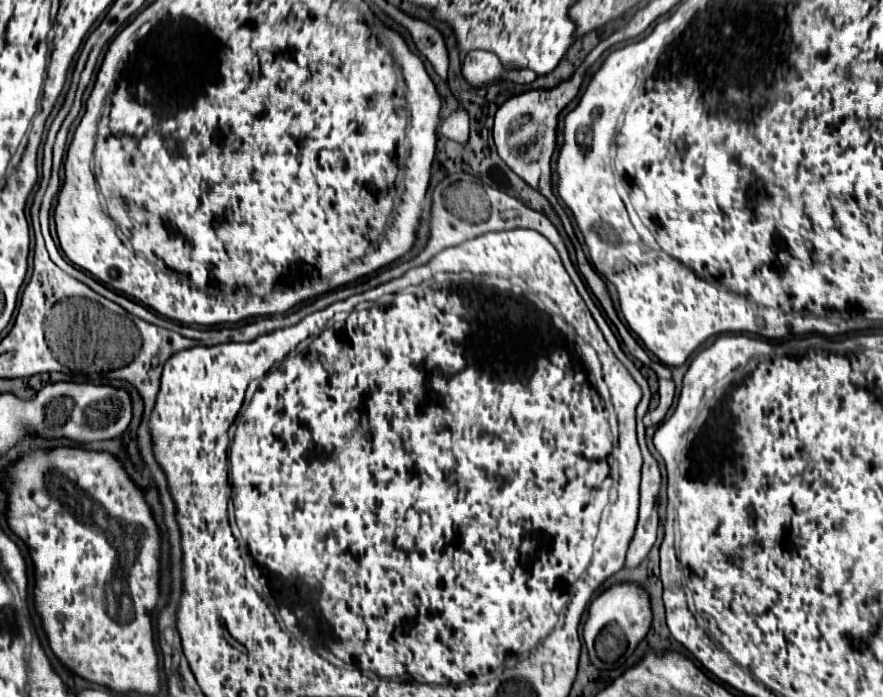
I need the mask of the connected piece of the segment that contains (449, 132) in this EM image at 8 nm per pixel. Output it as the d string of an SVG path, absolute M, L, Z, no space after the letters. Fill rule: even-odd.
M455 111L451 117L447 117L441 123L441 135L445 135L447 139L465 143L469 137L469 117L467 111Z

